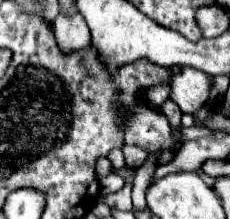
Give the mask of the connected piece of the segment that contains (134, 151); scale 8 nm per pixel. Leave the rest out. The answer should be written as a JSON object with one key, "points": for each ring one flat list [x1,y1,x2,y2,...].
{"points":[[124,146,122,152,126,156,126,168,124,170,114,170,114,172,122,174,124,180,130,180,132,178,132,168,140,168,142,162,148,158,148,152,142,146]]}

